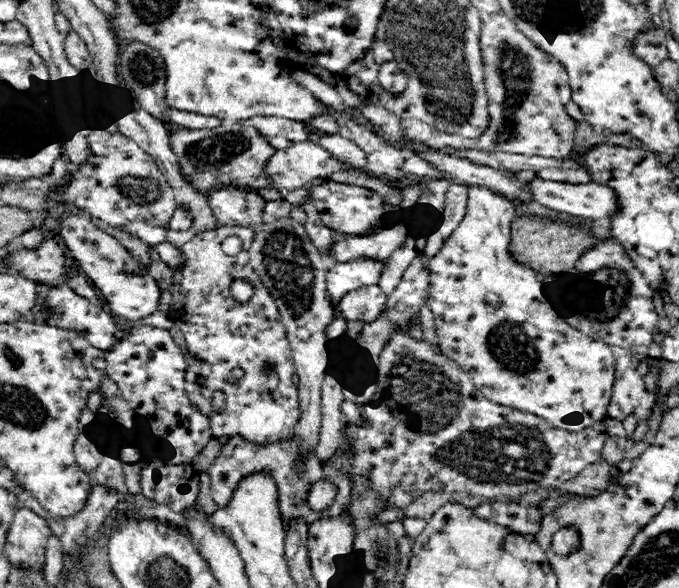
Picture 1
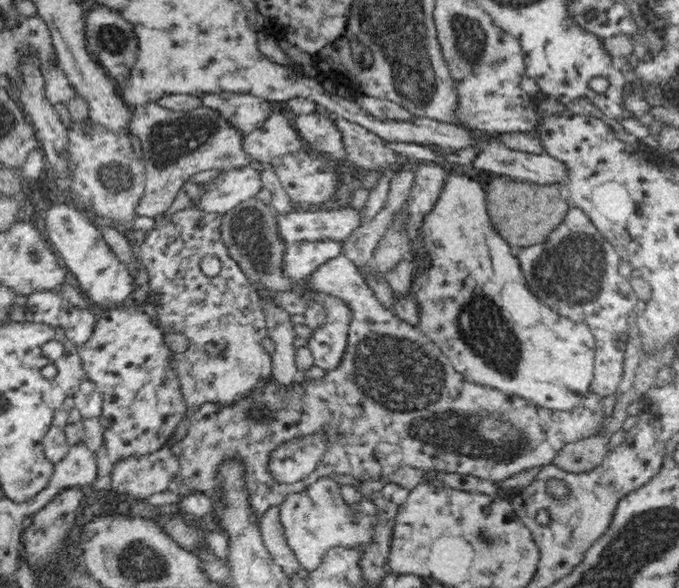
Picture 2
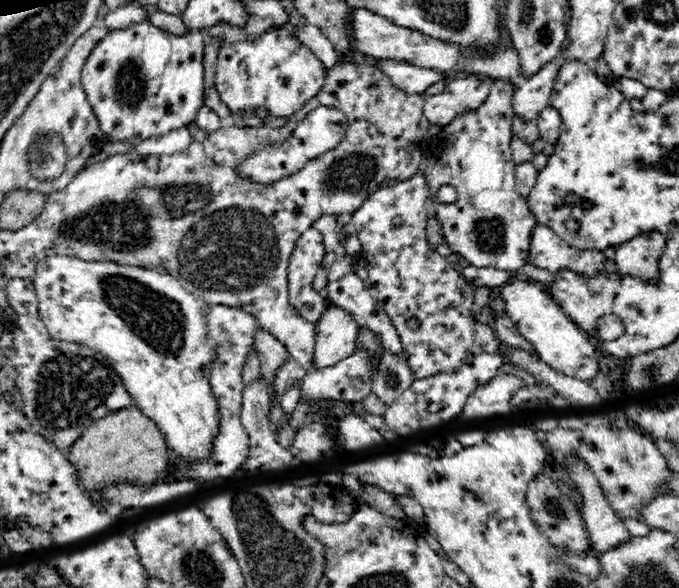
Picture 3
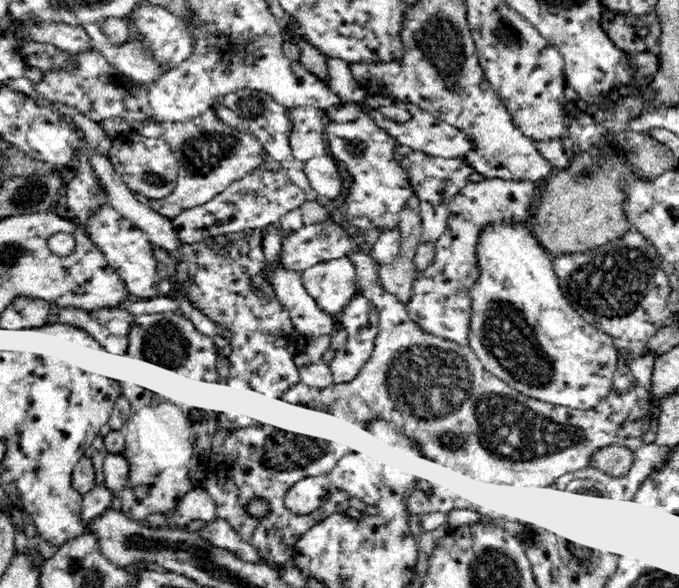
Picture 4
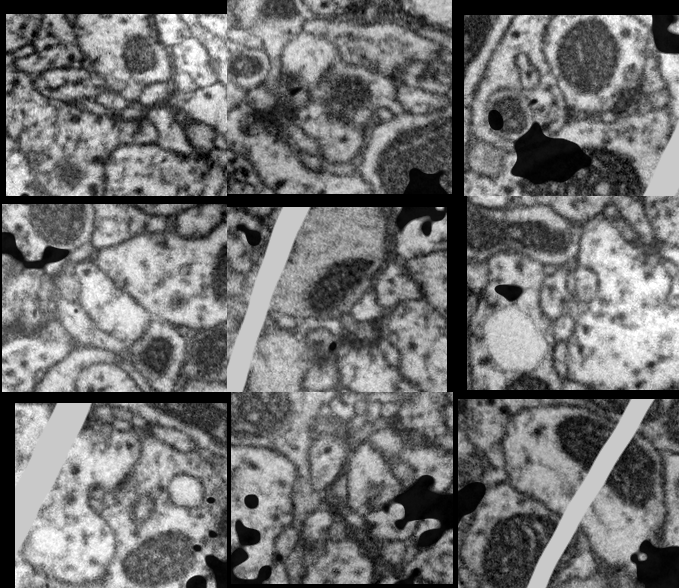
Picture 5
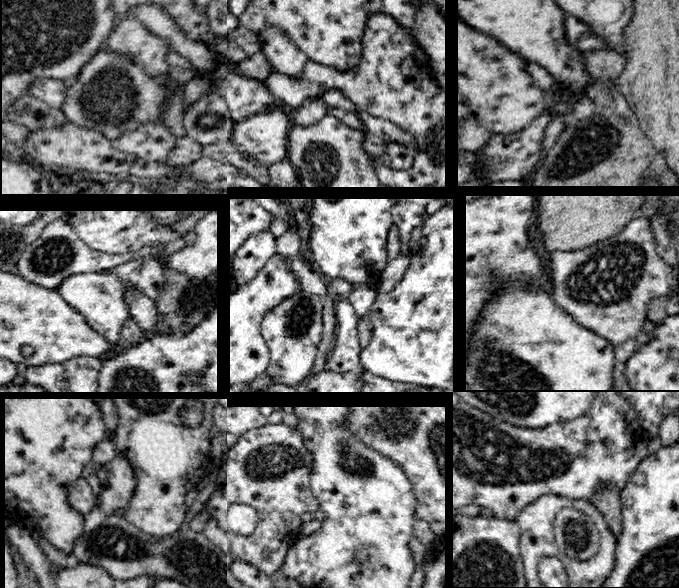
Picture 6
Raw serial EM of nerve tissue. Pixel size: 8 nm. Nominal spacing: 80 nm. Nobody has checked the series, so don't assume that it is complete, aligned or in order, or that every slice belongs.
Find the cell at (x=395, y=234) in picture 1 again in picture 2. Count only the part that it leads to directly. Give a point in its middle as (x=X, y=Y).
(x=297, y=228)

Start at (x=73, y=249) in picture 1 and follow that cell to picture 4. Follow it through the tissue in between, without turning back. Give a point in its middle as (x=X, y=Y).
(x=128, y=251)

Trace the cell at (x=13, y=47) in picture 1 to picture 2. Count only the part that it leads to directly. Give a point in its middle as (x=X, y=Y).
(x=0, y=52)

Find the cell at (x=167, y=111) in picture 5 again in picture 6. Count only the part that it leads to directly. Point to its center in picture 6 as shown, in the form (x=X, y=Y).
(x=285, y=57)

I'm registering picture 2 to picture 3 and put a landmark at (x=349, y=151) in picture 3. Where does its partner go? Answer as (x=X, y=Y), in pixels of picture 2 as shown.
(x=264, y=432)

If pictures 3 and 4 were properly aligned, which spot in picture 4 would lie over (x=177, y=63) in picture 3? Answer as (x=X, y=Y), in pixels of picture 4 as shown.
(x=445, y=585)

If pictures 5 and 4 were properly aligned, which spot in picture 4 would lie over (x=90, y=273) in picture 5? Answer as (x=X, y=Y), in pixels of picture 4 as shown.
(x=145, y=284)

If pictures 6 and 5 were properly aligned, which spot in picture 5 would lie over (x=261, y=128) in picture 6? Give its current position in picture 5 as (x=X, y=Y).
(x=199, y=75)

